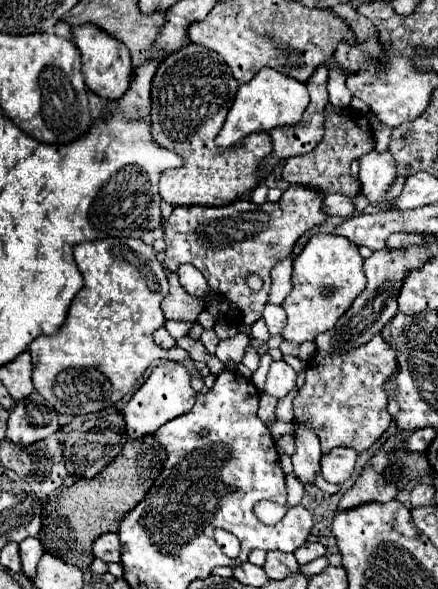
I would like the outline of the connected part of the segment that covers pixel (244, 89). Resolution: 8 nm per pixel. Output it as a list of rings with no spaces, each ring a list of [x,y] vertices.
[[[262,68],[250,82],[238,86],[238,94],[234,98],[234,104],[226,116],[226,122],[216,136],[216,144],[226,148],[234,146],[242,136],[248,136],[252,132],[268,132],[276,126],[290,126],[300,122],[302,112],[308,106],[308,90],[306,84],[294,78],[288,78],[276,70]]]

